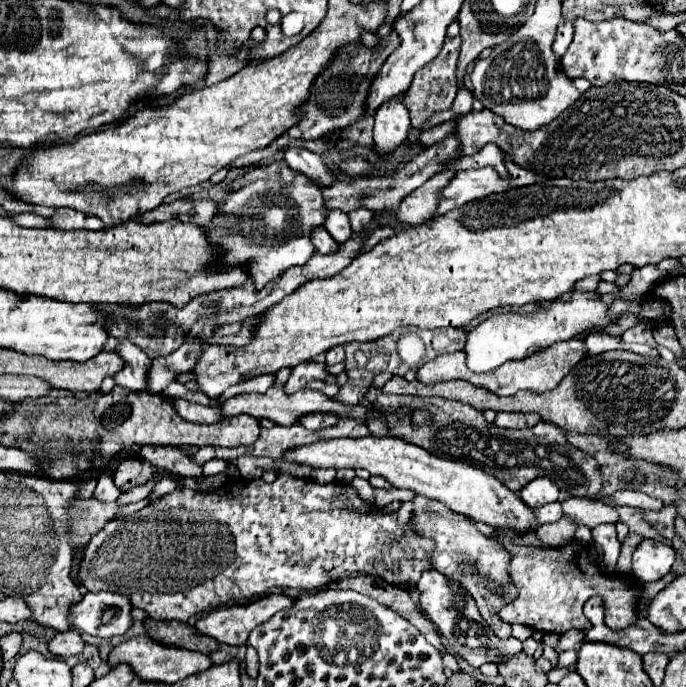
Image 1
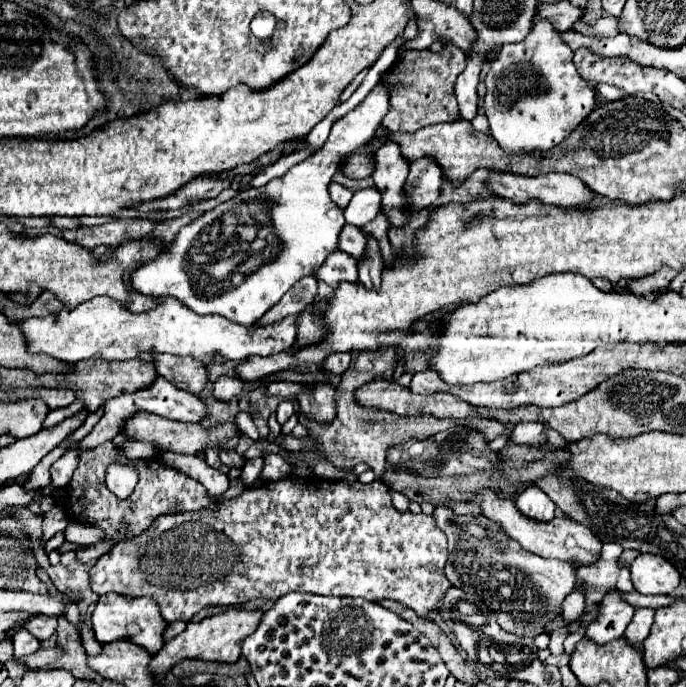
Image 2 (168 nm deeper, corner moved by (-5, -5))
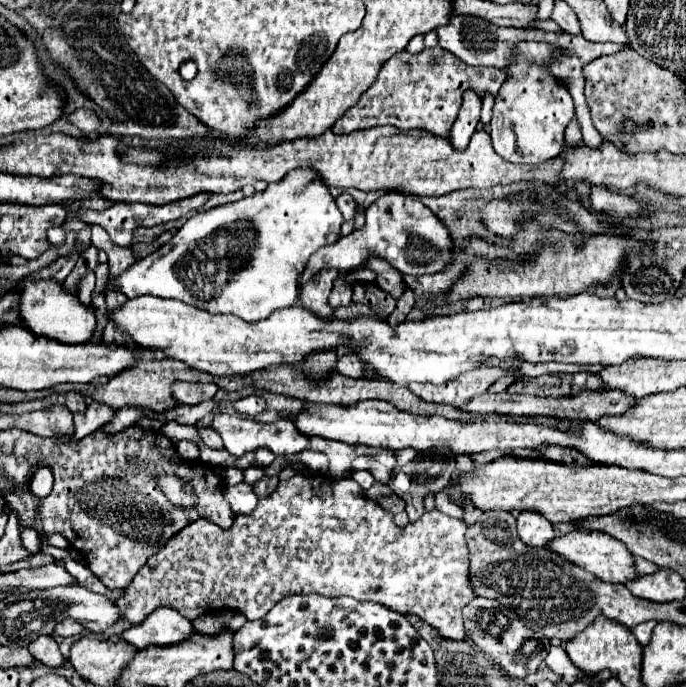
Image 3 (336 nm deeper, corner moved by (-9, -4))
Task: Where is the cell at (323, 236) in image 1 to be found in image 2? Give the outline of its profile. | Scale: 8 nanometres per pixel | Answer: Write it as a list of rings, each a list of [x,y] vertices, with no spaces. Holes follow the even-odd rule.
[[[334,249],[328,257],[326,263],[318,269],[318,279],[328,283],[330,287],[336,287],[340,281],[356,281],[358,279],[358,261],[350,259],[340,249]]]

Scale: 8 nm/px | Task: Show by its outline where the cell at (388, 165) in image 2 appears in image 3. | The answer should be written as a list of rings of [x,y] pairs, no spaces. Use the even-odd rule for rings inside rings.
[[[386,192],[366,210],[366,224],[362,230],[354,230],[352,234],[340,238],[334,246],[324,246],[318,250],[318,254],[310,256],[310,262],[300,276],[300,286],[304,286],[322,268],[356,270],[358,266],[364,266],[372,256],[386,260],[402,274],[436,274],[444,270],[446,254],[452,254],[452,248],[454,238],[446,224],[416,196]]]

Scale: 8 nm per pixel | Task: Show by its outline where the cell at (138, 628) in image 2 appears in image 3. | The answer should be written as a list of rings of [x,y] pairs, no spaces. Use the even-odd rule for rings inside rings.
[[[158,608],[154,610],[142,624],[132,626],[124,634],[120,634],[126,642],[144,650],[146,646],[172,646],[196,634],[192,622],[182,618],[172,608]]]

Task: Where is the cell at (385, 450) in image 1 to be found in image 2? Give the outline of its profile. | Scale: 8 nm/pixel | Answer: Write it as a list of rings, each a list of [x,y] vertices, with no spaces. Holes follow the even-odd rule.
[[[482,489],[482,491],[474,493],[468,503],[478,505],[486,519],[490,519],[492,523],[498,523],[498,529],[502,529],[502,533],[506,533],[510,539],[518,541],[530,553],[536,553],[546,559],[560,559],[560,561],[576,559],[580,565],[590,565],[600,557],[602,543],[592,535],[592,531],[588,527],[582,527],[580,523],[576,523],[572,519],[556,517],[550,523],[534,523],[534,519],[526,519],[526,515],[522,515],[516,509],[514,497],[500,497],[494,489]]]

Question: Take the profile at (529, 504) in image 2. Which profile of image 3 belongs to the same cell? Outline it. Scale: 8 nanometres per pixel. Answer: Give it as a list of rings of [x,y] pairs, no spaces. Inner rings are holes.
[[[522,512],[518,516],[518,536],[526,546],[542,548],[554,538],[554,526],[538,512]]]

